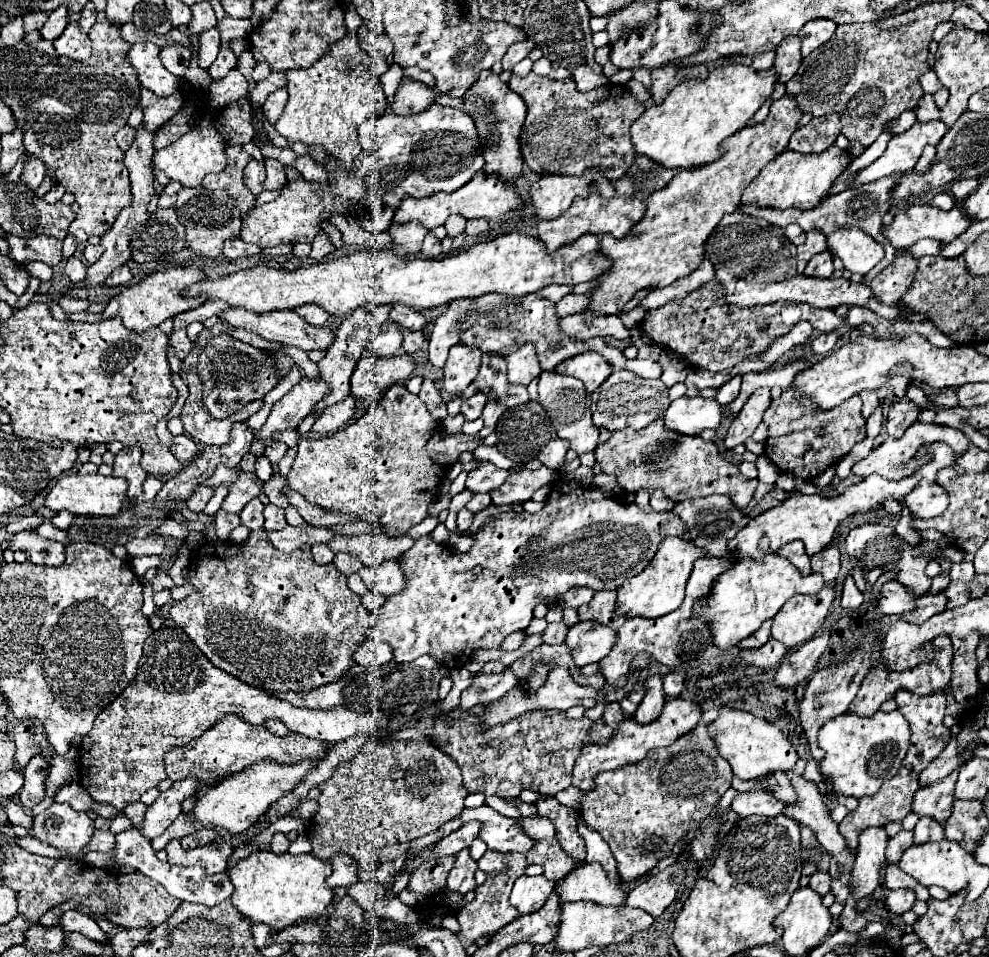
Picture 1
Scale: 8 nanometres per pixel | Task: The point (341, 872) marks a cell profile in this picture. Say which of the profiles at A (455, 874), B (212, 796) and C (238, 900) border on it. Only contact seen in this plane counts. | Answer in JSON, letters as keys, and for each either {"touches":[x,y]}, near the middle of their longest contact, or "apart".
{"A":"apart","B":"apart","C":{"touches":[328,875]}}

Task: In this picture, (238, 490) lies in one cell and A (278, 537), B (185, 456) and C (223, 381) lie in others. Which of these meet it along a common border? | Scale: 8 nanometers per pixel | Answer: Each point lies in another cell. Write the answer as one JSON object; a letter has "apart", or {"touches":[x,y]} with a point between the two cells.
{"A":"apart","B":"apart","C":"apart"}

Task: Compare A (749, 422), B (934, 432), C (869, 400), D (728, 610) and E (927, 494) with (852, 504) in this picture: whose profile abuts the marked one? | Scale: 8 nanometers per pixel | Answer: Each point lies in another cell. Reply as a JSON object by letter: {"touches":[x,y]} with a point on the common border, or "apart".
{"A":"apart","B":{"touches":[916,458]},"C":"apart","D":{"touches":[756,559]},"E":{"touches":[917,484]}}

